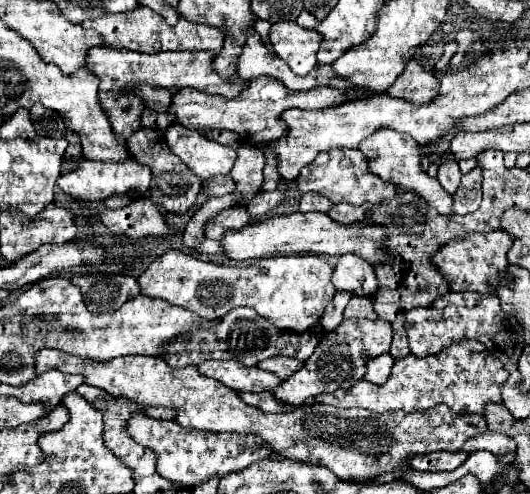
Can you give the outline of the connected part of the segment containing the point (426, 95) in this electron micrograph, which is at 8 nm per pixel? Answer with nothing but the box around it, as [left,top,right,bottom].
[387,59,439,105]

